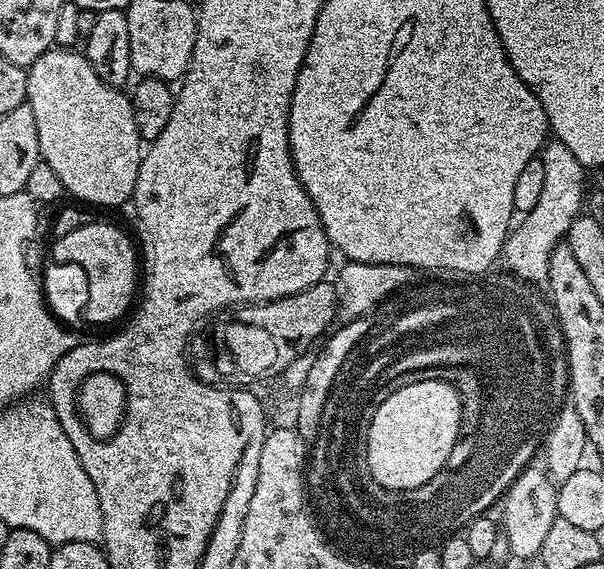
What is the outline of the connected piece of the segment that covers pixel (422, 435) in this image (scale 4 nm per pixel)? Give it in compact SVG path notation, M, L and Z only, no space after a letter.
M427 378L424 382L411 382L408 386L403 386L400 390L395 390L387 399L380 401L376 408L376 412L372 417L371 422L368 424L368 430L366 432L366 446L370 449L370 471L372 473L372 480L384 490L390 488L392 484L395 486L403 486L406 484L413 484L415 482L426 482L431 478L432 471L435 470L435 466L439 466L442 459L447 455L447 449L449 449L449 436L453 436L455 432L455 415L456 415L456 401L460 397L460 391L456 389L450 381L438 382L435 378Z

